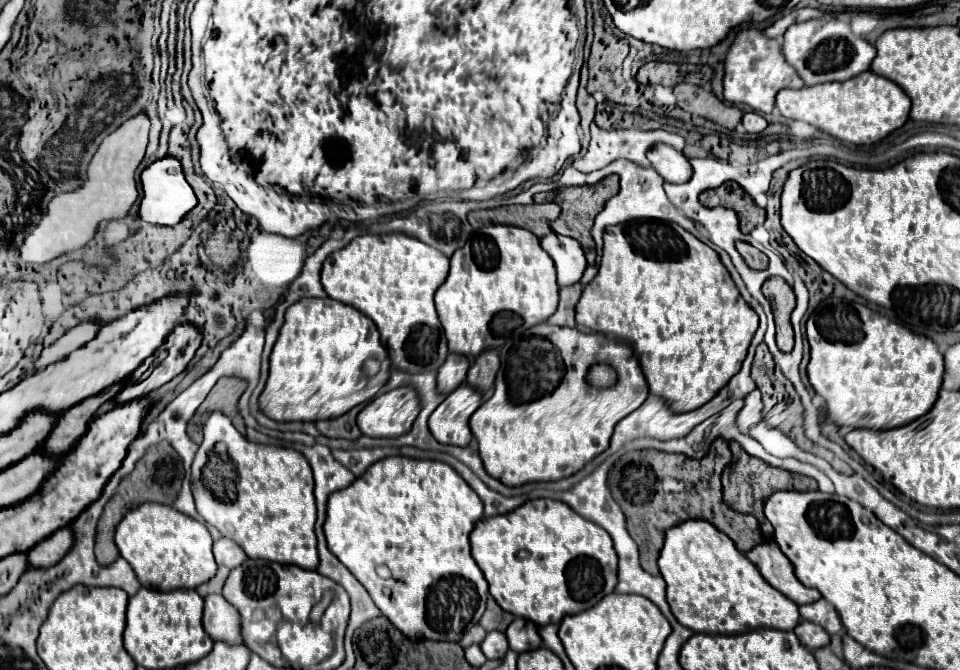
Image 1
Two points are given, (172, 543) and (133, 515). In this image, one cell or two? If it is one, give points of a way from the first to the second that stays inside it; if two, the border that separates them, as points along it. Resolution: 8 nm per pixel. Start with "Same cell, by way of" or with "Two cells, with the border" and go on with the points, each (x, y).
Same cell, by way of (161, 543)

